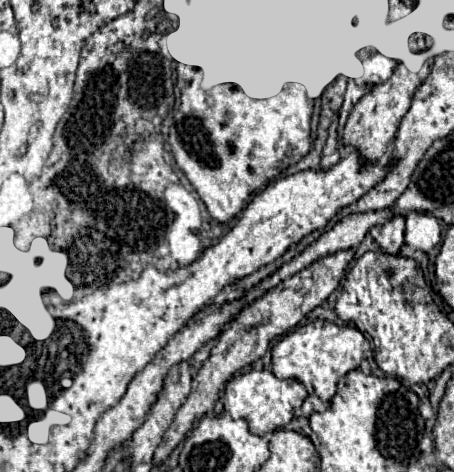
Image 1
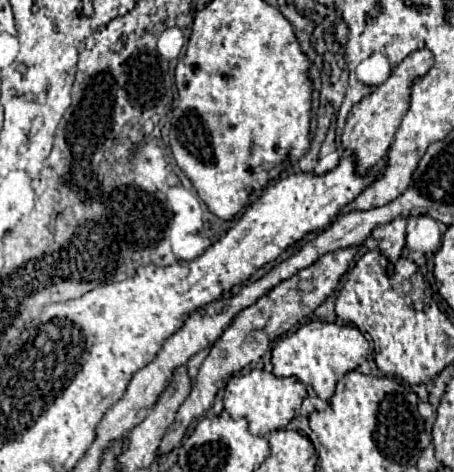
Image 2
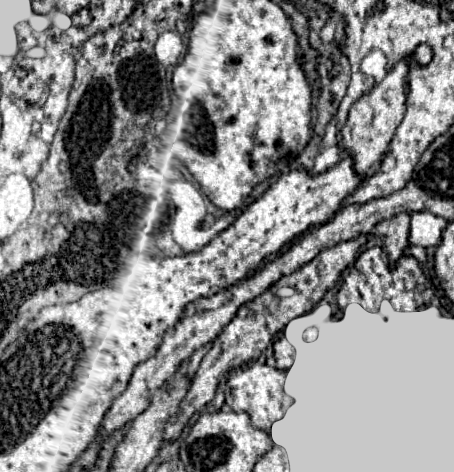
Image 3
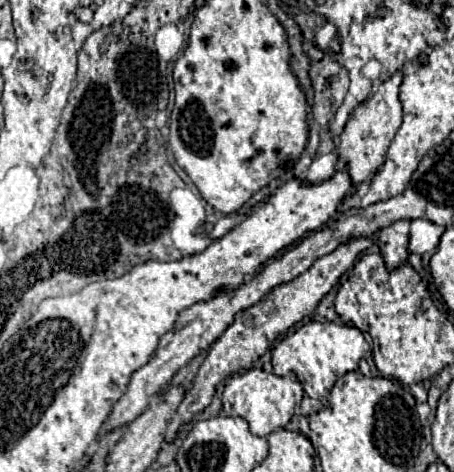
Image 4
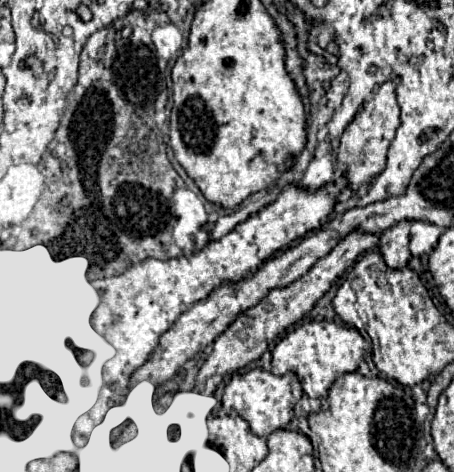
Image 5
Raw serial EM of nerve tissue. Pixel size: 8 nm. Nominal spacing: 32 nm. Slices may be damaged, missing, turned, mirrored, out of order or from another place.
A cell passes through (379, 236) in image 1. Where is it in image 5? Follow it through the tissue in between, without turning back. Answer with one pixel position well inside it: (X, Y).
(395, 243)

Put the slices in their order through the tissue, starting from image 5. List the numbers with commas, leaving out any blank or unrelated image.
5, 4, 3, 2, 1

